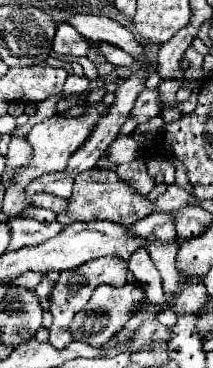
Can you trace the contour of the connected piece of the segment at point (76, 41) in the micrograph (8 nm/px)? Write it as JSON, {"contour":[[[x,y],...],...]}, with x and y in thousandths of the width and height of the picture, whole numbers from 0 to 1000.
{"contour":[[[272,63],[244,139],[272,149],[394,155],[413,149],[413,117],[404,106],[385,106],[385,95],[366,95],[366,84],[347,84],[347,73],[329,73],[319,63]]]}

